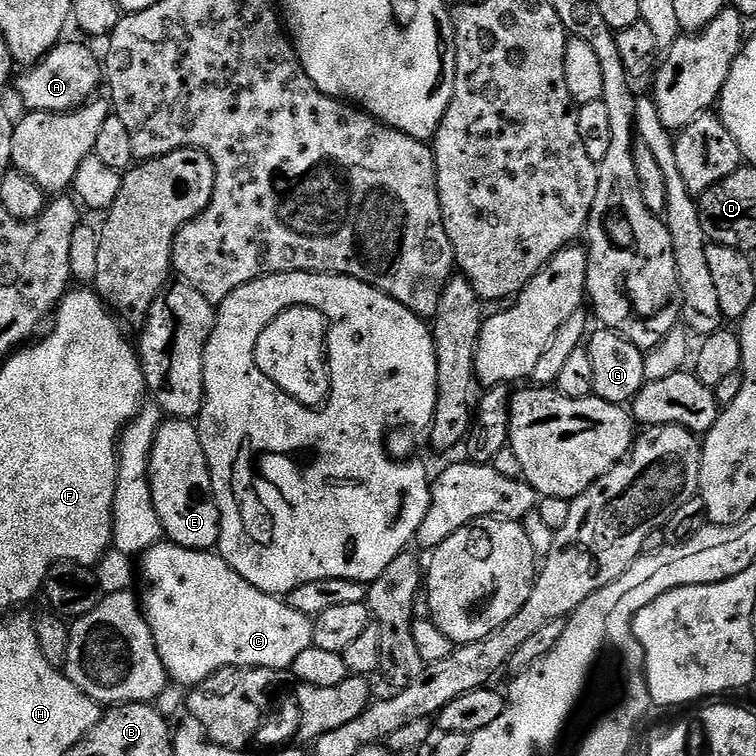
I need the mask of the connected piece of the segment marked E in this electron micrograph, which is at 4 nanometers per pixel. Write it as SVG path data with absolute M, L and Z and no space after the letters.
M168 418L161 423L150 454L148 477L154 510L158 510L165 537L190 550L215 549L220 543L220 511L216 495L212 493L206 450L202 450L200 434L193 421Z

